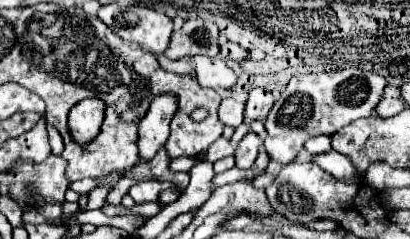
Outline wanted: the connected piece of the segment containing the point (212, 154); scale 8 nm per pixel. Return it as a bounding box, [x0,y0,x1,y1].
[202,136,235,164]

